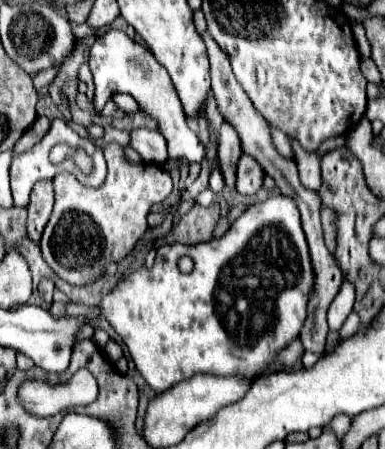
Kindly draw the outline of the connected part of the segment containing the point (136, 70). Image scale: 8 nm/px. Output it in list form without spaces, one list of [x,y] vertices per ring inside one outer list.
[[[111,29],[106,35],[97,37],[95,45],[91,47],[89,67],[95,79],[93,105],[95,105],[97,115],[103,111],[105,103],[111,99],[113,93],[129,93],[139,103],[141,113],[145,113],[147,117],[159,123],[159,131],[167,139],[167,151],[169,151],[171,161],[187,159],[189,163],[193,163],[193,161],[203,159],[205,147],[197,139],[197,135],[187,127],[187,119],[185,119],[179,95],[169,79],[169,73],[165,71],[165,67],[161,67],[153,59],[151,51],[145,45],[129,39],[123,31]]]

